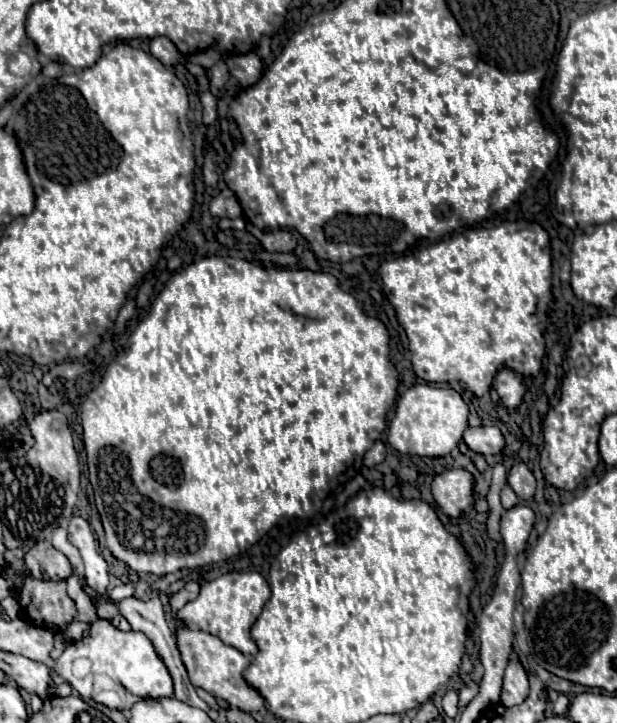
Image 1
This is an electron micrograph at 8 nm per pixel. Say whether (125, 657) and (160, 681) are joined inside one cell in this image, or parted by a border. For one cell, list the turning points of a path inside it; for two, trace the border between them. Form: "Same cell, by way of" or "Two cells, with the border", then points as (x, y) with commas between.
Same cell, by way of (143, 671)

